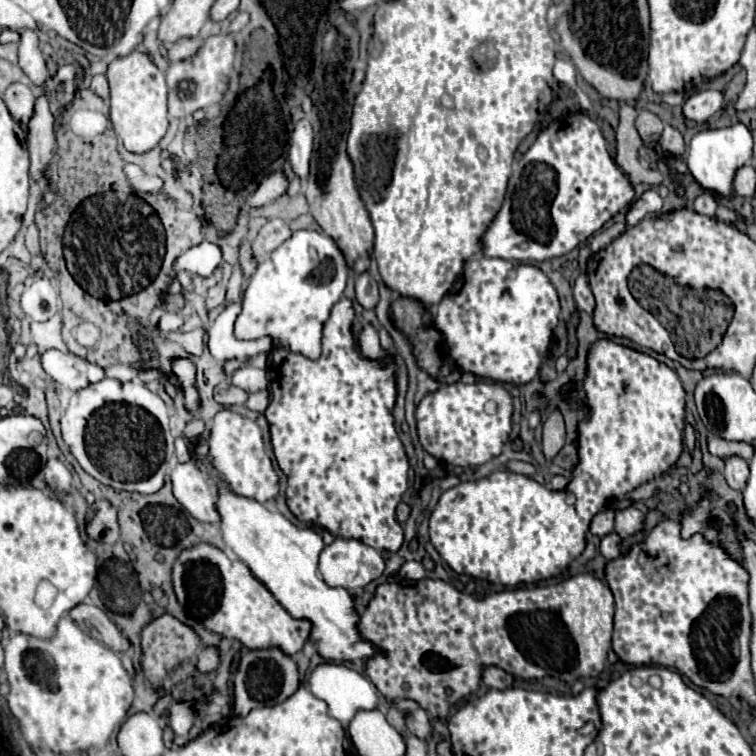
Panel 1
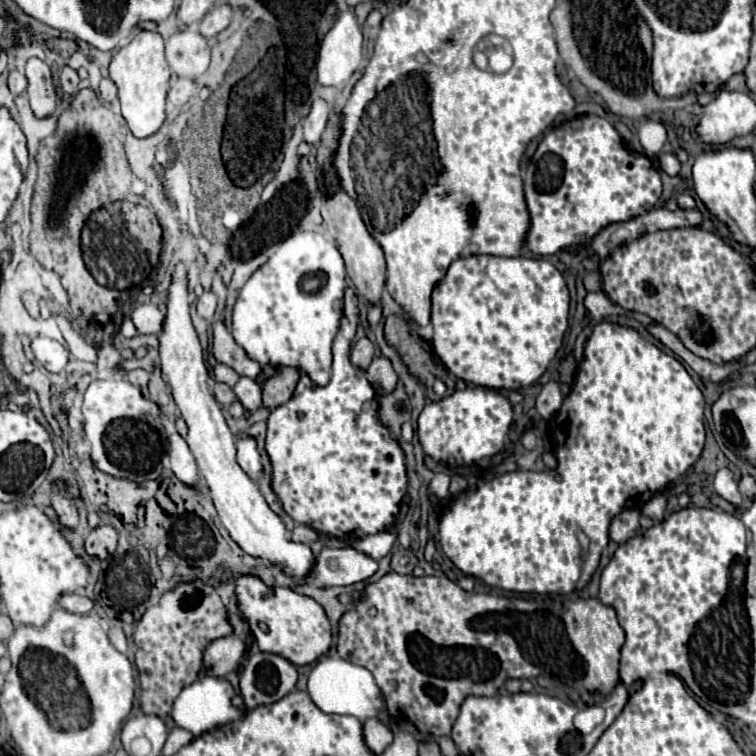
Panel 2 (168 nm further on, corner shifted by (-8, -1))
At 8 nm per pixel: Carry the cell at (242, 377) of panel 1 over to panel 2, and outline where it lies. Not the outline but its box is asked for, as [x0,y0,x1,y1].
[234,377,262,413]

